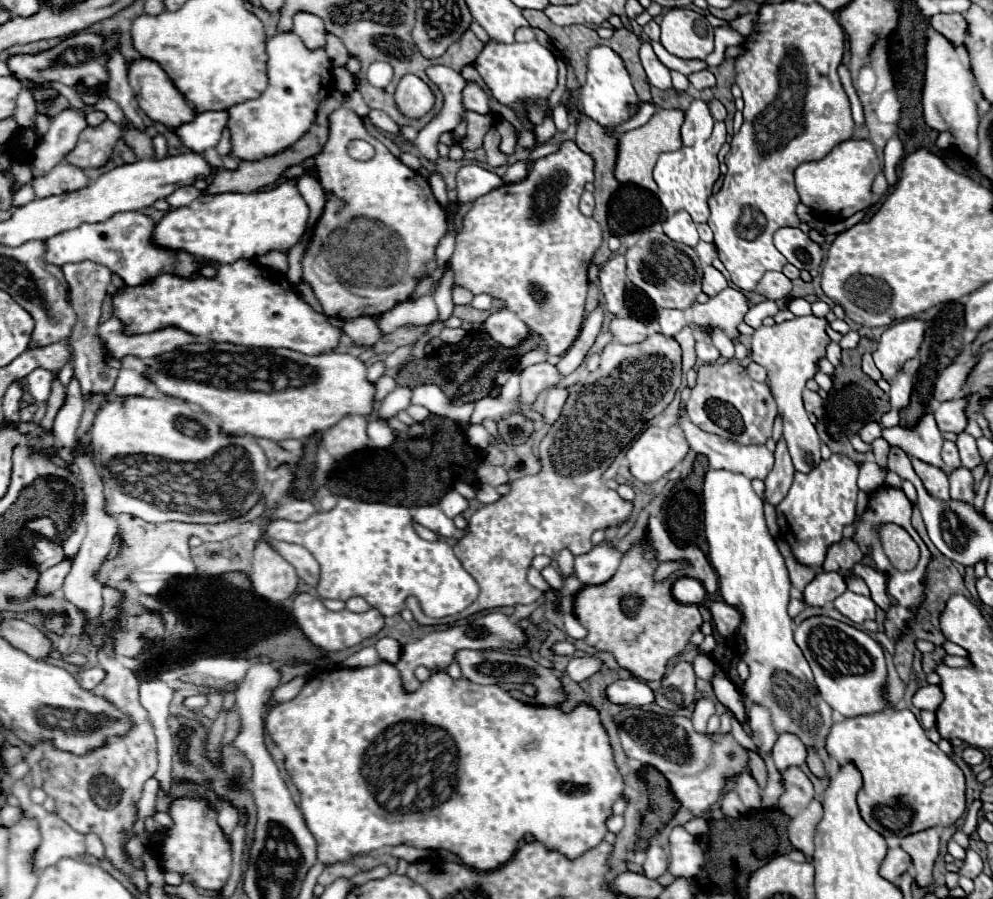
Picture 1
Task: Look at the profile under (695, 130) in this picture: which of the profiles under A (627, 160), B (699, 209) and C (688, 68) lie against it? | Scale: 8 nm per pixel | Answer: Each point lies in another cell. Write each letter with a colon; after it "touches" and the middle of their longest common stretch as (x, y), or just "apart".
A: touches (679, 129)
B: touches (702, 140)
C: apart

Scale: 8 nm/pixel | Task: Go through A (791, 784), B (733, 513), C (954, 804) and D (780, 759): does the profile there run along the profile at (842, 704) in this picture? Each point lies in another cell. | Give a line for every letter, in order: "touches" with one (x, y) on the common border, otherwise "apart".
A: apart
B: touches (811, 670)
C: touches (866, 714)
D: apart

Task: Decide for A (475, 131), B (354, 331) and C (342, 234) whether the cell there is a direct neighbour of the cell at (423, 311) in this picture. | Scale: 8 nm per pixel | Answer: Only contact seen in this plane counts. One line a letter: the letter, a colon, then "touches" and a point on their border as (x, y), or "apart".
A: apart
B: touches (379, 327)
C: touches (392, 307)

